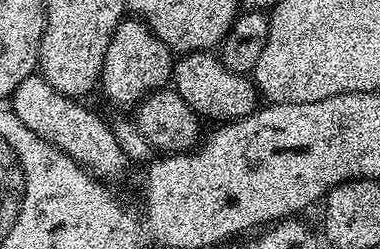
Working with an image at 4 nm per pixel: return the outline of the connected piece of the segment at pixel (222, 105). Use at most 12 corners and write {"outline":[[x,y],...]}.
{"outline":[[215,53],[179,55],[171,85],[216,124],[245,118],[258,91]]}

